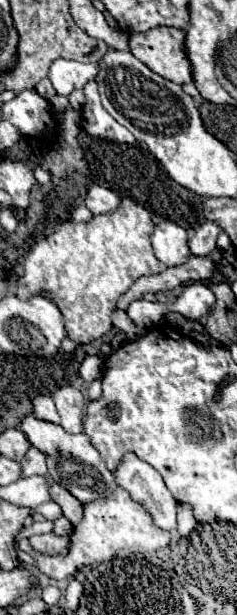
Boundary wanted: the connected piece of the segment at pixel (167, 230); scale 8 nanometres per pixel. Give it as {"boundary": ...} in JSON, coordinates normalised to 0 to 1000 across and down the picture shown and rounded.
{"boundary":[[[679,359],[654,369],[637,389],[662,421],[705,434],[764,431],[806,418],[789,398],[789,376],[730,359]]]}

